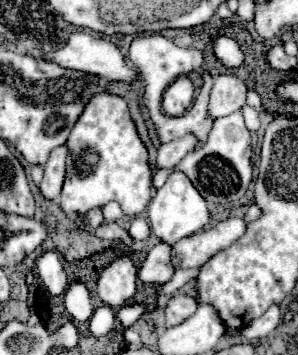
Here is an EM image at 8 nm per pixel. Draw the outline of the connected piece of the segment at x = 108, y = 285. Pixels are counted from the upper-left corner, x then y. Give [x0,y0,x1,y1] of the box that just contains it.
[98,256,136,308]

